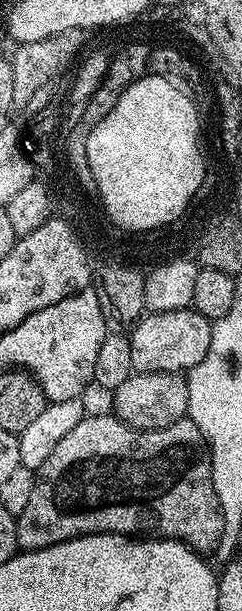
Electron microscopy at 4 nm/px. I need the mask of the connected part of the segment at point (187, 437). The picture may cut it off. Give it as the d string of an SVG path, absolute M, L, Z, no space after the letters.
M113 415L102 417L83 417L64 439L60 439L58 446L52 450L52 455L44 459L44 463L37 469L32 487L32 496L28 507L16 519L18 522L18 544L23 550L43 549L52 547L56 543L71 541L77 537L83 537L89 533L125 533L127 535L146 535L157 530L163 538L177 539L186 544L189 549L193 549L199 555L213 554L218 548L218 541L222 538L222 512L218 506L218 496L212 483L212 471L210 470L210 458L204 448L204 438L198 431L197 425L189 419L183 419L172 423L172 427L163 429L134 429L130 425L125 425Z

